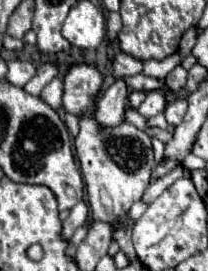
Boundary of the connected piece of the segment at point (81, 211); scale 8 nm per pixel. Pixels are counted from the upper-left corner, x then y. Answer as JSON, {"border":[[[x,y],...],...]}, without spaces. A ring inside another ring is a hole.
{"border":[[[81,201],[81,203],[77,203],[73,209],[71,209],[71,215],[63,221],[63,239],[71,239],[71,235],[75,233],[75,229],[79,227],[79,225],[83,225],[85,221],[87,221],[87,217],[89,217],[89,207],[87,207],[87,203],[85,201]]]}

